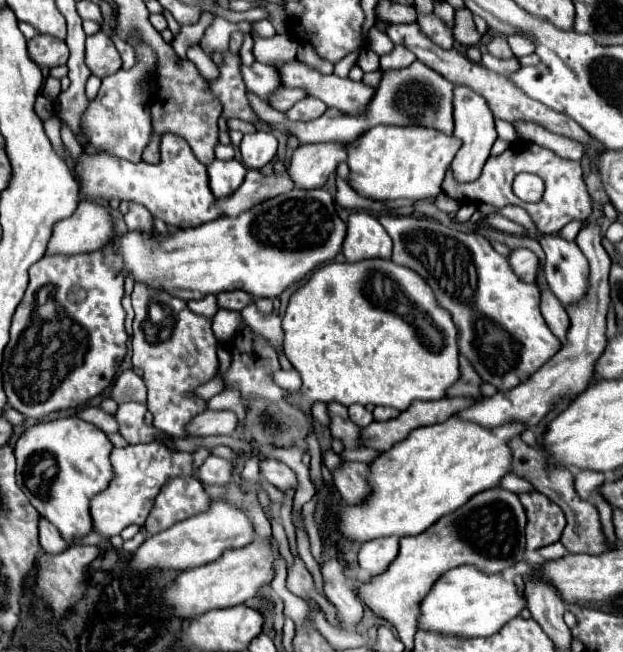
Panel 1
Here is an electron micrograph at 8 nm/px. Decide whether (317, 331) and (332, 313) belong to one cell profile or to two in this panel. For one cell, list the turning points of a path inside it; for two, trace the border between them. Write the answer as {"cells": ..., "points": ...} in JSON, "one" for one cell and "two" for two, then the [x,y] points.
{"cells":"one","points":[[323,321]]}

